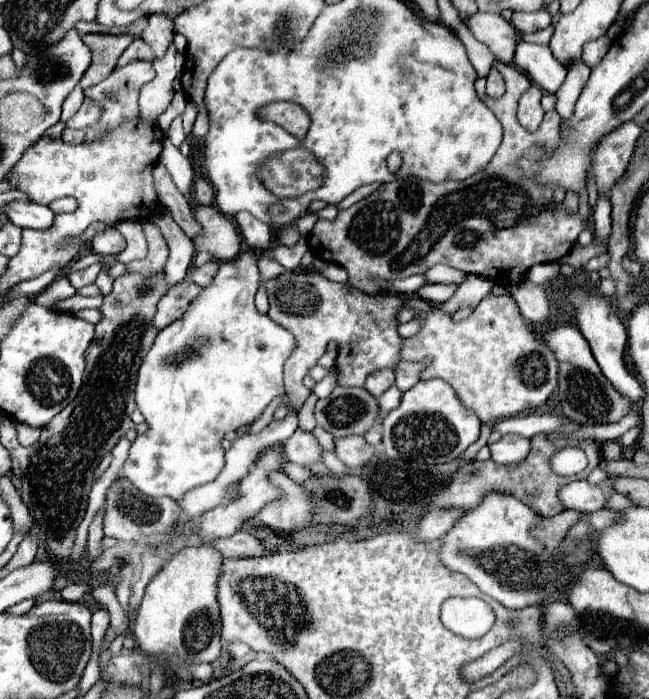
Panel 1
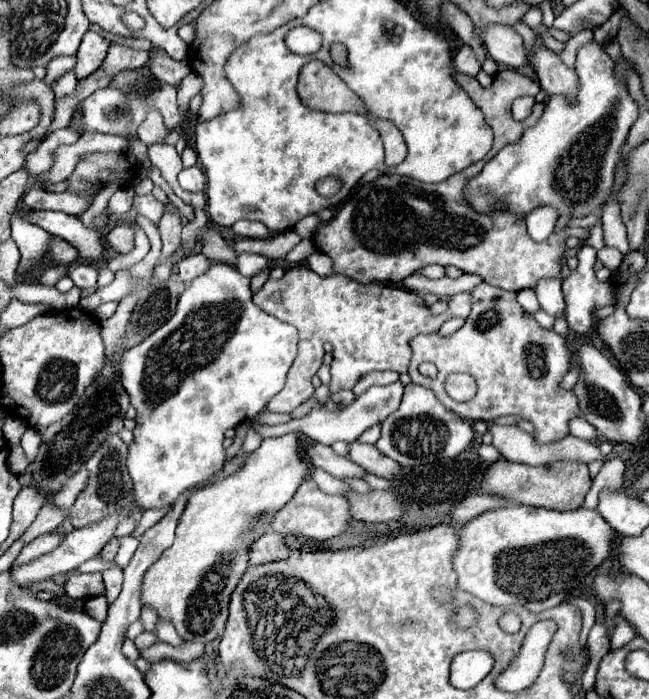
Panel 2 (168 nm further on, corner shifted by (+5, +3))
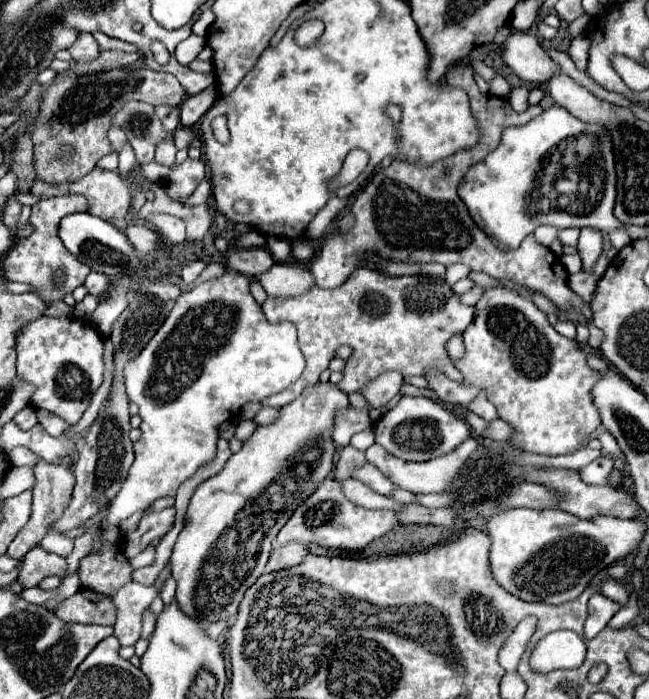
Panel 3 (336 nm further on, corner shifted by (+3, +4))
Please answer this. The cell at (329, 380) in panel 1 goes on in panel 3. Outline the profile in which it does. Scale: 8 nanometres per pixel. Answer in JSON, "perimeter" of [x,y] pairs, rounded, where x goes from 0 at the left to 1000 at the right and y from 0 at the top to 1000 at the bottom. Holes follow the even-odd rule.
{"perimeter":[[[487,548],[471,554],[459,571],[428,588],[422,605],[398,608],[391,622],[373,631],[373,642],[354,651],[339,677],[302,697],[290,722],[284,757],[274,765],[262,797],[265,825],[274,834],[271,860],[280,874],[290,874],[290,880],[299,880],[308,888],[361,886],[376,848],[407,820],[419,788],[419,771],[428,765],[431,754],[441,751],[441,742],[447,742],[456,725],[465,722],[515,671],[515,599],[518,591],[536,579],[536,565],[515,548]]]}

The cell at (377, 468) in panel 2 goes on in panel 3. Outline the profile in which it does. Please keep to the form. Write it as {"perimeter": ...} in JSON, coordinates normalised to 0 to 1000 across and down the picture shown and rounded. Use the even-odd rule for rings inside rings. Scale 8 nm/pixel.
{"perimeter":[[[730,625],[718,628],[715,634],[709,634],[700,645],[687,648],[687,651],[678,651],[678,654],[669,654],[663,660],[650,660],[650,662],[629,662],[629,660],[619,660],[607,651],[601,651],[595,642],[589,642],[582,634],[576,634],[567,645],[564,645],[564,657],[579,665],[598,685],[607,685],[607,691],[613,691],[616,700],[626,700],[626,702],[635,702],[635,705],[684,705],[693,700],[693,694],[700,691],[703,680],[709,677],[712,665],[718,662],[721,651],[737,639],[737,631]]]}

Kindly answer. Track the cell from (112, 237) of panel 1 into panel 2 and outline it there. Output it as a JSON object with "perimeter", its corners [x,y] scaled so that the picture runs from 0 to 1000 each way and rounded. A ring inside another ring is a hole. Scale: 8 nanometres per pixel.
{"perimeter":[[[176,320],[173,329],[163,335],[163,346],[176,361],[197,361],[203,355],[206,326],[197,320]]]}

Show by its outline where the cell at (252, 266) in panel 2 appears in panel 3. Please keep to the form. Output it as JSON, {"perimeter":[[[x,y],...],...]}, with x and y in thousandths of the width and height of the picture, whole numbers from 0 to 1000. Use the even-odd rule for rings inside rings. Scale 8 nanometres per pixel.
{"perimeter":[[[425,376],[410,393],[401,393],[398,402],[419,425],[453,425],[484,411],[484,393],[475,385],[447,376]]]}

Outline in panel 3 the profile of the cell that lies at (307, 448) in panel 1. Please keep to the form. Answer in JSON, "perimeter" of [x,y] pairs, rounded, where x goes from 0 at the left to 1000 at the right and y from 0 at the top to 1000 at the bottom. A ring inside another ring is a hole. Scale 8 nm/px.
{"perimeter":[[[564,662],[561,668],[549,671],[545,685],[555,685],[561,694],[567,694],[570,700],[576,700],[579,705],[586,705],[592,711],[604,711],[604,705],[613,700],[613,694],[604,691],[601,685],[595,685],[589,680],[589,674],[582,674],[582,668],[576,668],[573,662]]]}

